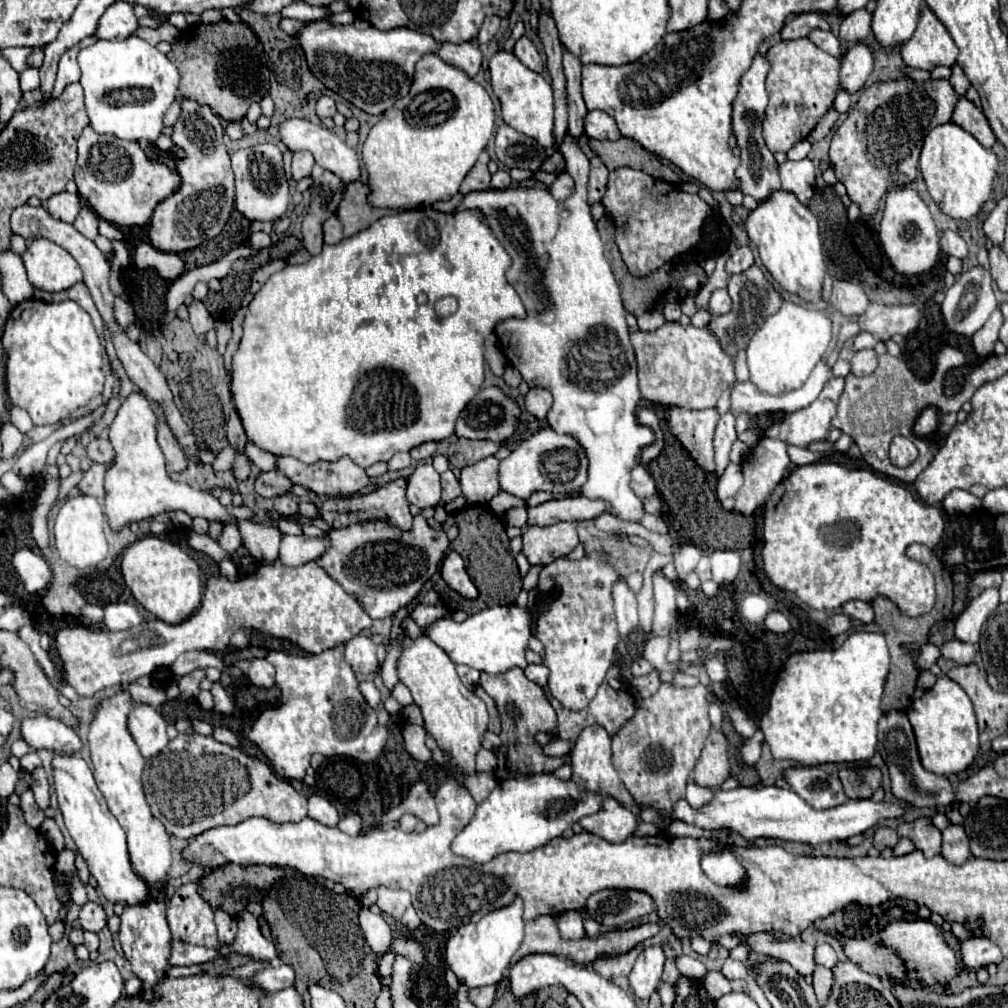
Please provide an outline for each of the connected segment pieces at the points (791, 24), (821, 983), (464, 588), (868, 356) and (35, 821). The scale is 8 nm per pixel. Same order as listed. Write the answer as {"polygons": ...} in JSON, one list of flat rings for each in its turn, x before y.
{"polygons":[[[810,11,810,13,800,13,798,17,794,17,792,21,788,21,782,29,782,39,800,39,800,37,808,37,812,29,830,29,826,17,818,11]],[[818,967,818,971,814,971,814,991,816,991,816,997,818,997,818,1003,820,1007,824,1007,828,1003,828,997,830,997,830,991,834,987,834,973,826,967]],[[450,551,444,559,444,581,466,599,476,599,478,597,478,589,470,581,470,577,466,573,466,565,456,551]],[[862,349,852,357,852,373,856,377,864,377,864,375,872,375,878,367,878,355,874,349]],[[26,791,22,795,22,803,20,803,20,809,24,811,24,819,26,823,32,827,32,829,38,829,44,821,44,811,34,803,34,797,32,797,32,791]]]}

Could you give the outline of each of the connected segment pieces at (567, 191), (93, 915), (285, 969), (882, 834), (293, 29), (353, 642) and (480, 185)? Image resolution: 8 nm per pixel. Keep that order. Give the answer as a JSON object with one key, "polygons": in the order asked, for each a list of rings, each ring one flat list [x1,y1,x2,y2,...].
{"polygons":[[[564,171,564,173,560,173,556,177,556,181,550,185,550,193,558,201,562,201,562,199,566,199,566,197,570,197,574,193,574,179,570,177,568,171]],[[88,901,82,909,80,909,80,925,84,931,92,931,92,933,100,933,106,927,106,913,98,903]],[[276,963,272,967,266,967,266,969,260,969,252,979,250,983,266,993,274,993,274,991,280,991,280,989,286,989,294,983,294,969,290,965,284,965,284,963]],[[880,827,876,833,874,833,874,847,882,851,888,845,896,845,898,843,898,833,890,827]],[[282,19,280,21,280,27,288,33,288,35,294,35,294,33,300,33,306,25,310,25,312,21,306,21,306,23,300,23,300,21,296,21,296,19]],[[356,635,346,643,346,661,358,675,380,671,376,661,376,643,368,635]],[[486,151,478,157,478,163,472,167,472,171,462,181,460,193,466,195,470,191,484,191,484,189,490,189,490,171,488,171,488,153]]]}

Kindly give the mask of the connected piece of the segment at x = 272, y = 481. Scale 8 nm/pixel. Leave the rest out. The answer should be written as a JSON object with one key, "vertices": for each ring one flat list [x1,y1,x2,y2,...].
{"vertices":[[270,471,270,473,262,473,260,477,256,477,254,481,256,485,256,493,262,495,262,497,278,497,278,495,284,495,284,493,290,493,292,491,292,481,276,471]]}

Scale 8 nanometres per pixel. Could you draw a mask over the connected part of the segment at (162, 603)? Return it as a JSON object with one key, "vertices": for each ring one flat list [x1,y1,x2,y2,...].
{"vertices":[[156,535,138,539,126,549,120,567,122,577,136,601,162,621,180,623,200,607,202,579,198,573,198,563,169,540]]}

